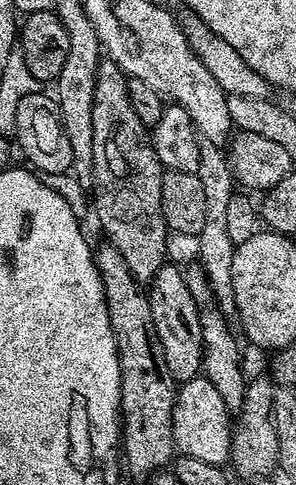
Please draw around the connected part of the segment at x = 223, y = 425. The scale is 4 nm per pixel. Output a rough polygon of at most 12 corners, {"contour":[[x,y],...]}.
{"contour":[[204,375],[179,385],[179,455],[221,466],[234,420]]}

